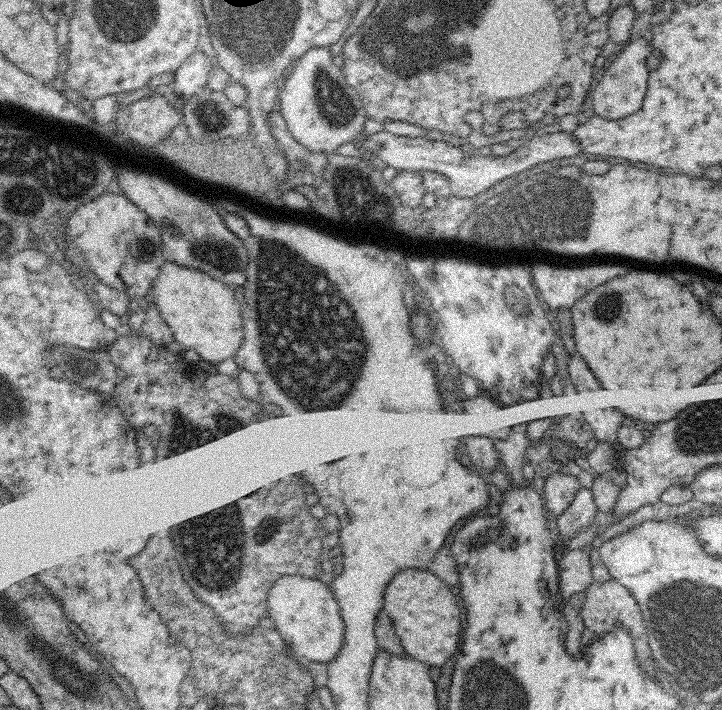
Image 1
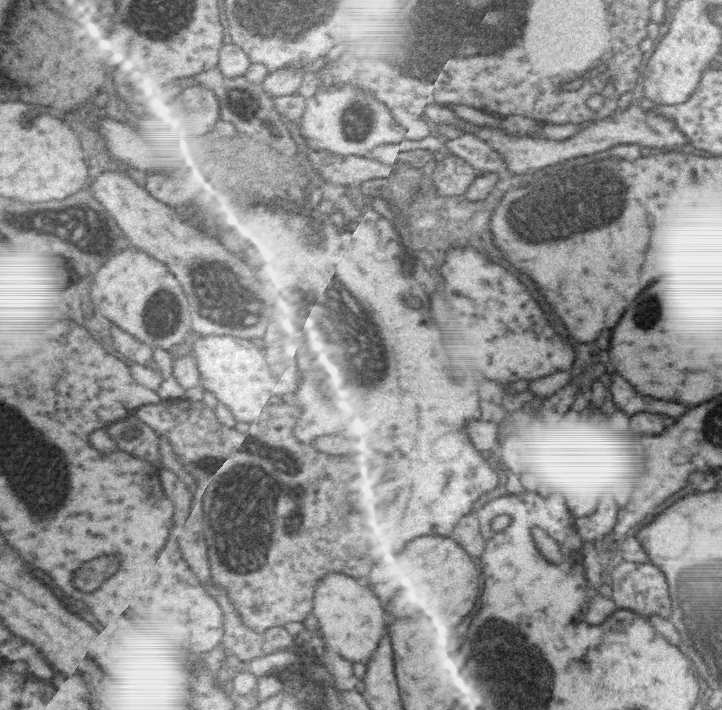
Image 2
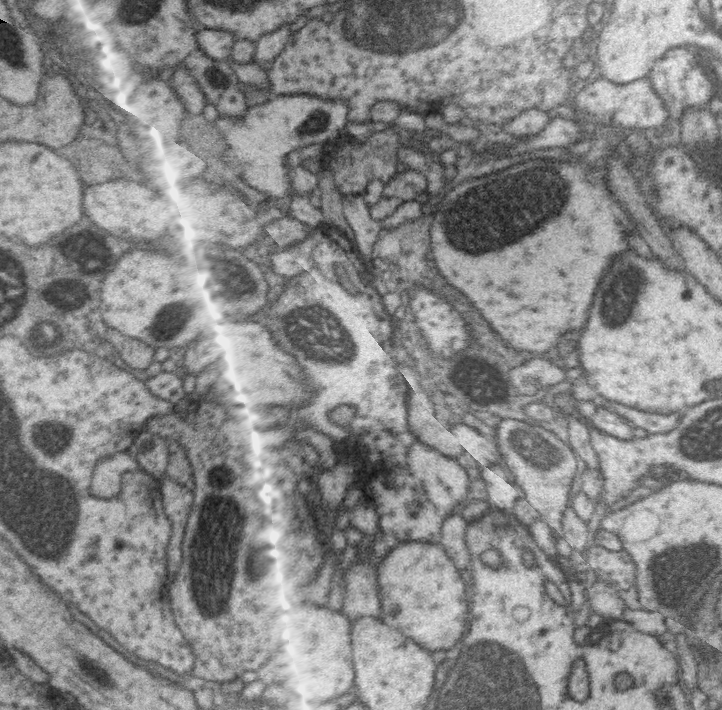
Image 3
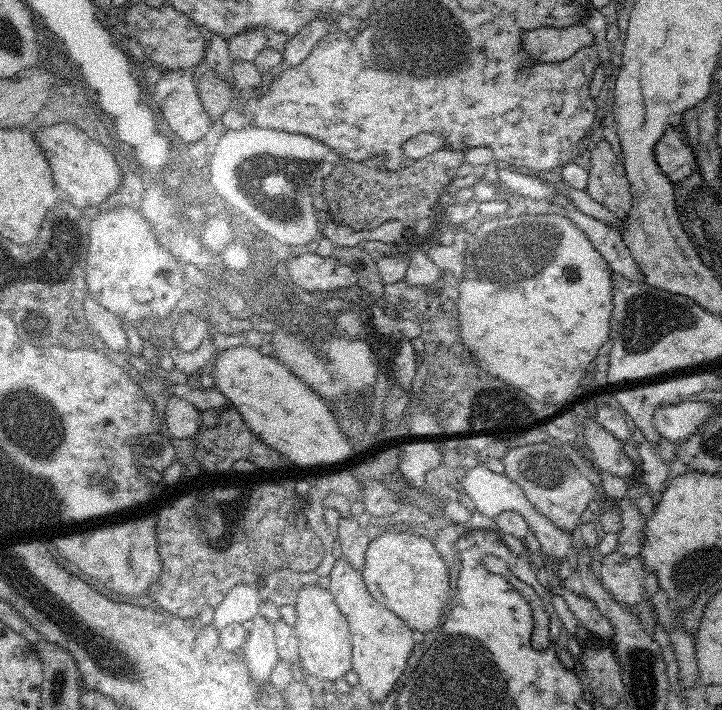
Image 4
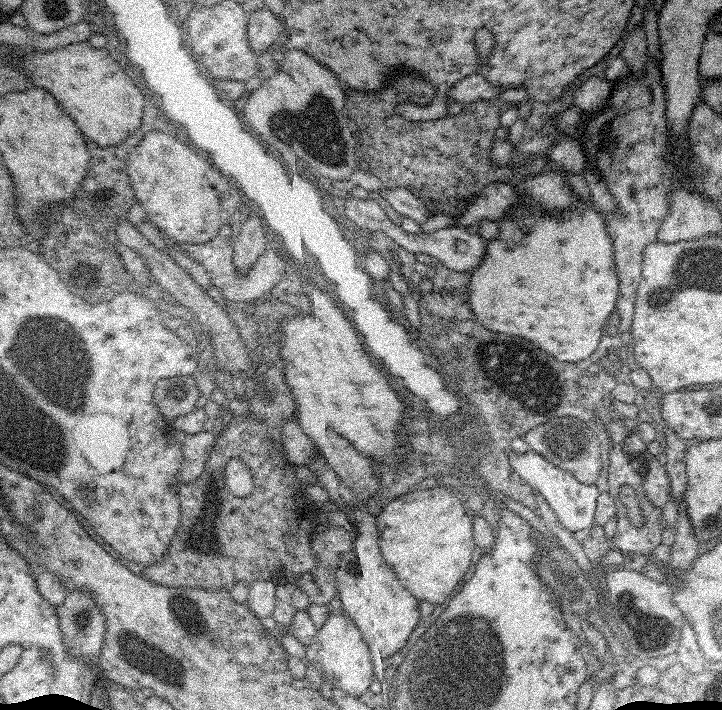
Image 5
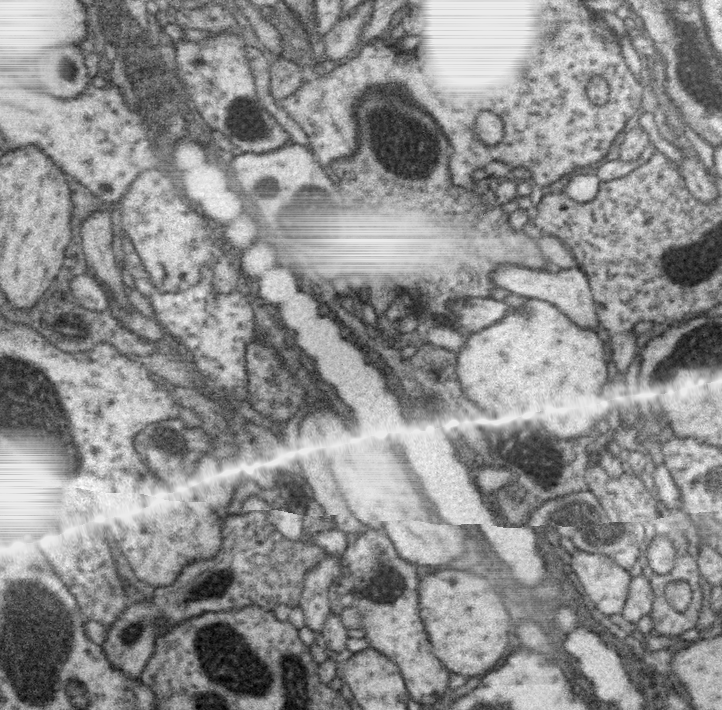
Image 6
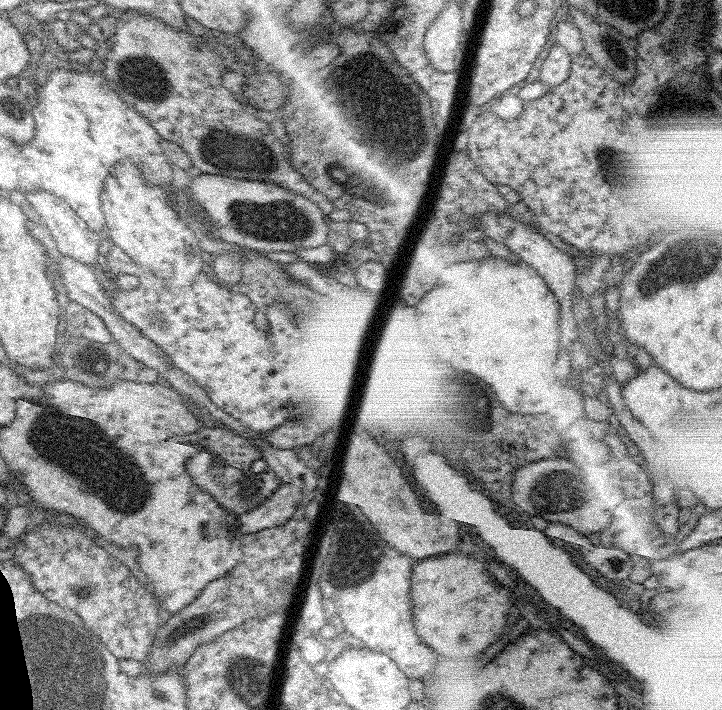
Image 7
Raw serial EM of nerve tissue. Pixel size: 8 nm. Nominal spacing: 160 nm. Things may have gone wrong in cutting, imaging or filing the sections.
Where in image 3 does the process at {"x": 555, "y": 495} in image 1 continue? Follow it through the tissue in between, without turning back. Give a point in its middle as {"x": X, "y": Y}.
{"x": 541, "y": 464}

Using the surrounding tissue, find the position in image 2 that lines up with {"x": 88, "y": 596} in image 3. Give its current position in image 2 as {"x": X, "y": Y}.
{"x": 88, "y": 581}

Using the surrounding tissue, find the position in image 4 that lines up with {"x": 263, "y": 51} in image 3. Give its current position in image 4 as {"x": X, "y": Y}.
{"x": 277, "y": 72}

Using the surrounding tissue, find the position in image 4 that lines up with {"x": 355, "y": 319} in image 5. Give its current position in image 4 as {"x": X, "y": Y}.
{"x": 330, "y": 387}

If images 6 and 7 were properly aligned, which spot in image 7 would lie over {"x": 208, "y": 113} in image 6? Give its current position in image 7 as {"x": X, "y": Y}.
{"x": 163, "y": 130}

